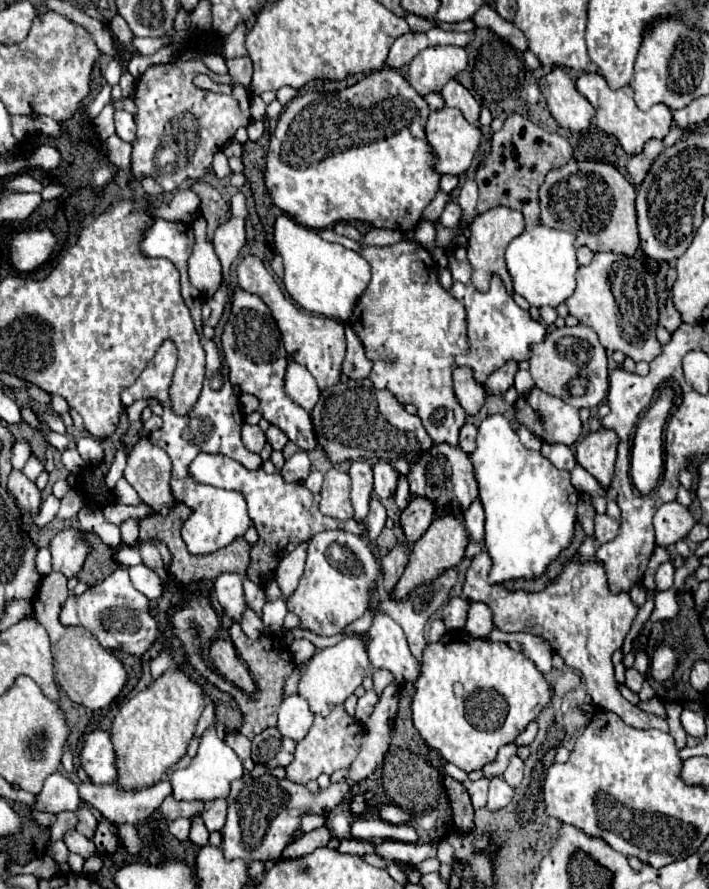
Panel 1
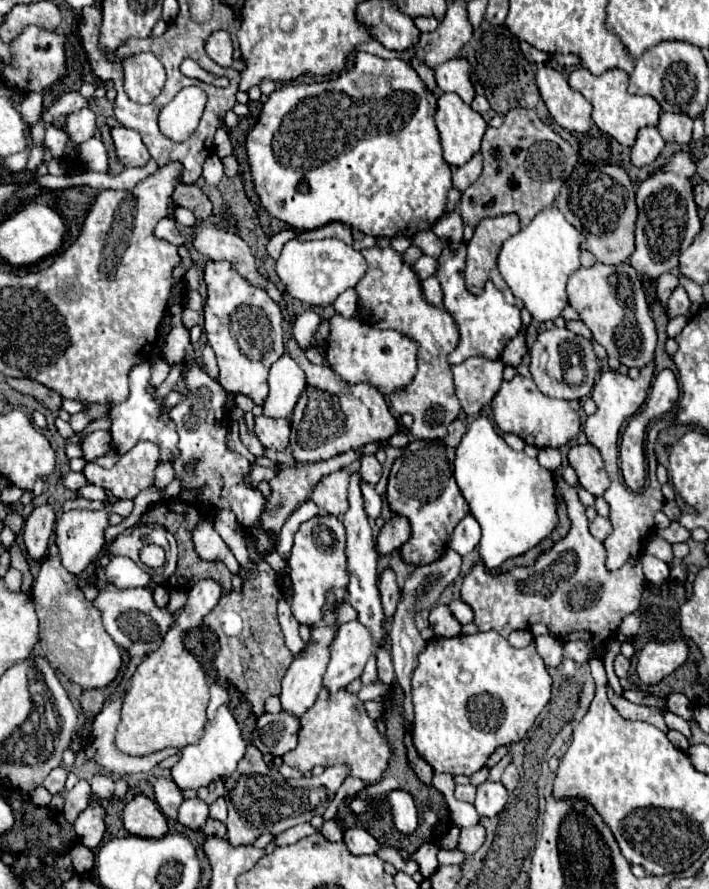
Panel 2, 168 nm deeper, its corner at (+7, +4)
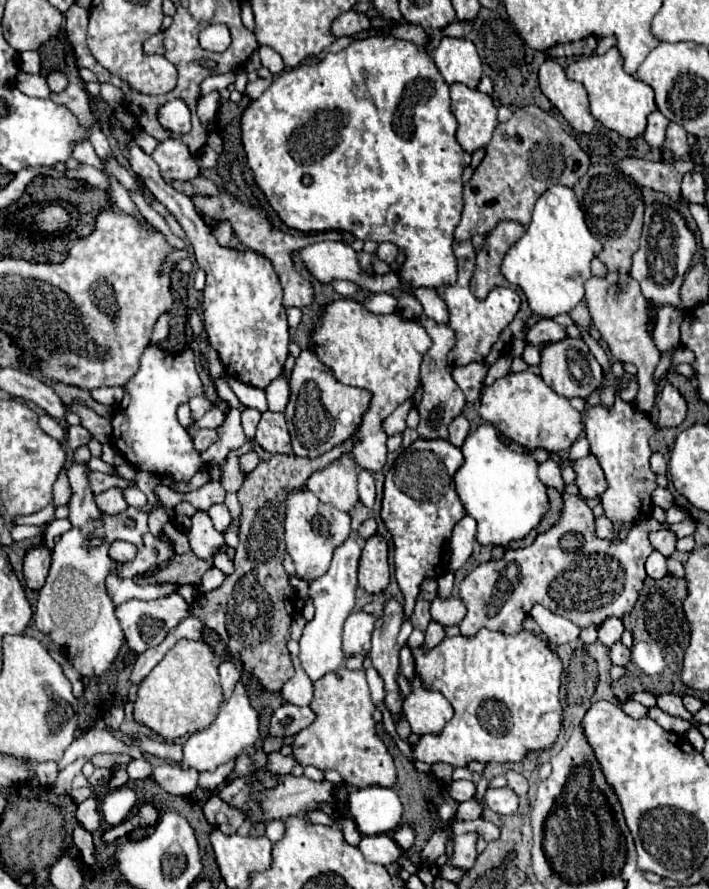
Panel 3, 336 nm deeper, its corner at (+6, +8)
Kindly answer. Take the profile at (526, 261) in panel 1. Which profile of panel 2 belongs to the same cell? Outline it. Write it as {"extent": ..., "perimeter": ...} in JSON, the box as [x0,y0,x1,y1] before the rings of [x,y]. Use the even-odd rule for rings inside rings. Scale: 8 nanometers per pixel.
{"extent":[499,206,583,322],"perimeter":[[[553,206],[541,210],[533,222],[519,230],[519,234],[511,236],[503,242],[499,250],[499,272],[507,286],[511,288],[515,298],[521,298],[531,316],[539,322],[555,320],[561,310],[567,306],[565,284],[571,272],[575,272],[579,264],[579,244],[583,242],[583,234],[575,230],[563,214]]]}

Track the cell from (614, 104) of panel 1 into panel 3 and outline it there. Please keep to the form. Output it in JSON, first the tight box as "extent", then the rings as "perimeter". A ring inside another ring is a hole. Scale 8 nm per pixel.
{"extent":[566,46,656,138],"perimeter":[[[612,46],[602,56],[584,56],[572,62],[566,68],[566,76],[584,84],[590,98],[590,114],[602,126],[622,134],[624,138],[636,138],[646,130],[646,118],[650,112],[656,110],[654,90],[646,82],[624,72],[622,56],[616,46]]]}

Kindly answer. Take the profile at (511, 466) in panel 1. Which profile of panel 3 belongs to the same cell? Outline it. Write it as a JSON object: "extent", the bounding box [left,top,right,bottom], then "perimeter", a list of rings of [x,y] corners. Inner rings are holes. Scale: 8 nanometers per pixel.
{"extent":[454,424,548,546],"perimeter":[[[482,424],[474,432],[470,432],[466,442],[462,444],[462,454],[464,454],[464,464],[454,474],[454,484],[466,514],[478,522],[478,536],[476,536],[478,542],[506,546],[510,540],[524,538],[542,520],[544,512],[548,510],[546,486],[538,478],[538,464],[534,462],[534,458],[530,454],[512,452],[508,446],[504,446],[498,440],[498,432],[492,424]]]}

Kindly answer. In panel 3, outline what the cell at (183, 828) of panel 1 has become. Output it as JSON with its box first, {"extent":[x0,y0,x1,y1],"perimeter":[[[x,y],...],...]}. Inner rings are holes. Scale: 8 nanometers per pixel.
{"extent":[152,764,198,796],"perimeter":[[[162,764],[152,776],[172,796],[190,796],[198,784],[198,772],[184,770],[180,764]]]}

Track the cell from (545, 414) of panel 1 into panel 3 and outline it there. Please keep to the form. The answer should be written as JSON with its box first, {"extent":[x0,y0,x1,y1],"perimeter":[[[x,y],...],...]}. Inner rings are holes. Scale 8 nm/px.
{"extent":[478,372,582,452],"perimeter":[[[518,372],[498,378],[490,388],[482,392],[478,414],[484,422],[496,426],[506,438],[520,446],[534,450],[544,448],[550,452],[568,450],[572,442],[582,434],[582,414],[576,412],[568,398],[552,392],[546,382],[532,372]]]}

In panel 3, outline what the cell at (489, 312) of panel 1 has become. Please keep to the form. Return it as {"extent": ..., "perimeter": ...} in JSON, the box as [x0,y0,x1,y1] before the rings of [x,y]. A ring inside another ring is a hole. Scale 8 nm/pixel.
{"extent":[436,240,520,366],"perimeter":[[[466,240],[454,244],[454,254],[458,260],[458,282],[454,286],[442,286],[436,292],[446,302],[450,312],[448,326],[456,332],[456,346],[452,348],[448,362],[450,366],[466,366],[468,362],[482,362],[490,354],[500,332],[514,320],[516,312],[520,310],[520,296],[510,288],[494,288],[486,300],[474,298],[470,292],[470,276],[476,266],[476,252],[472,248],[472,242]]]}

